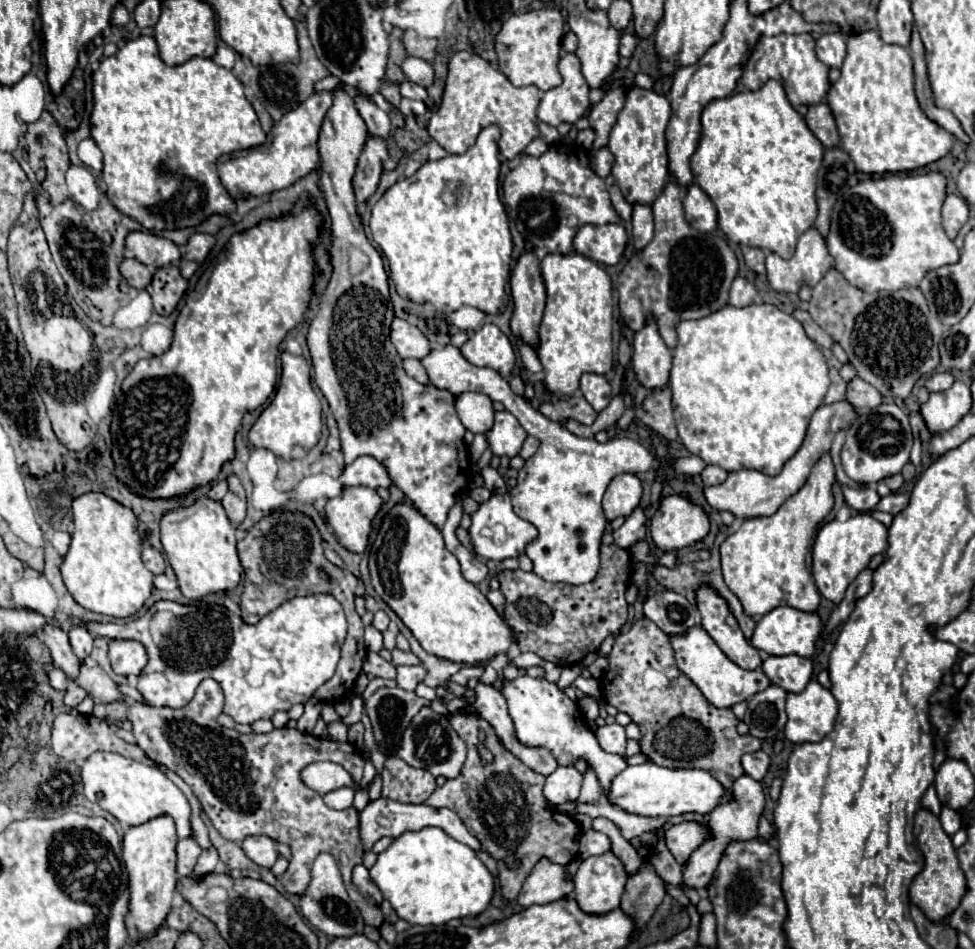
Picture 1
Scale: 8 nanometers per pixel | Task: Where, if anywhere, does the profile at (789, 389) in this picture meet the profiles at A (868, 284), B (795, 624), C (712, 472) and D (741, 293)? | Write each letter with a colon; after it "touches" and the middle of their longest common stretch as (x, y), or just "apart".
A: apart
B: apart
C: touches (719, 466)
D: touches (743, 306)

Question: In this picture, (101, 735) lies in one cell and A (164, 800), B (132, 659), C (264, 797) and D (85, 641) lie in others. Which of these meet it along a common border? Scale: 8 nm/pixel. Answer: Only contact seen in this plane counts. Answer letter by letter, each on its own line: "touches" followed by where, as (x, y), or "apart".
A: touches (121, 755)
B: apart
C: touches (147, 754)
D: apart

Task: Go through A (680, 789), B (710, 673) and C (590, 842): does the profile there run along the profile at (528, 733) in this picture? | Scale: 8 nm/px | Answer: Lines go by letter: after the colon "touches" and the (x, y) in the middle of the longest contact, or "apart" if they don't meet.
A: touches (615, 776)
B: apart
C: apart

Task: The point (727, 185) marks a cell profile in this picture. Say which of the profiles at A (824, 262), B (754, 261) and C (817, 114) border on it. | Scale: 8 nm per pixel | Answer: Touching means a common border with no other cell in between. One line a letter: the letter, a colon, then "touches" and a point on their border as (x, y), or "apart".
A: touches (794, 249)
B: touches (756, 247)
C: touches (813, 133)

